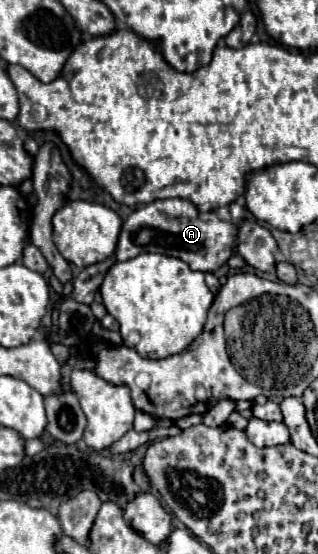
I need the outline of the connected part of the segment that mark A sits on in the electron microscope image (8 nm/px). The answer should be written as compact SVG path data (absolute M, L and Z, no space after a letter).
M182 198L154 200L152 204L136 208L122 224L114 260L124 262L142 252L160 252L184 260L192 270L214 272L236 248L236 226L220 220L214 212L200 212L192 202Z

